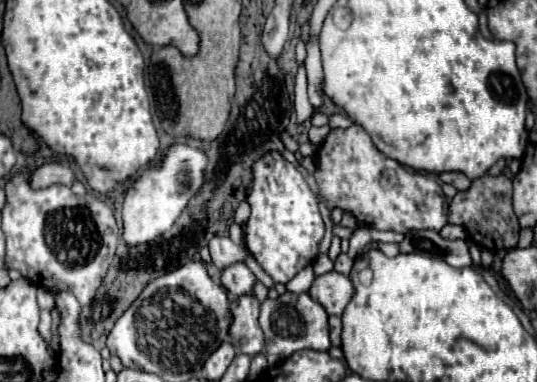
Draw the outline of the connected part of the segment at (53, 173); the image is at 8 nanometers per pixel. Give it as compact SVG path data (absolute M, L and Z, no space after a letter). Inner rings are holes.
M45 163L45 165L37 167L33 171L33 177L31 177L31 185L35 189L45 189L45 187L55 185L55 183L71 187L75 181L77 181L75 173L63 163Z

